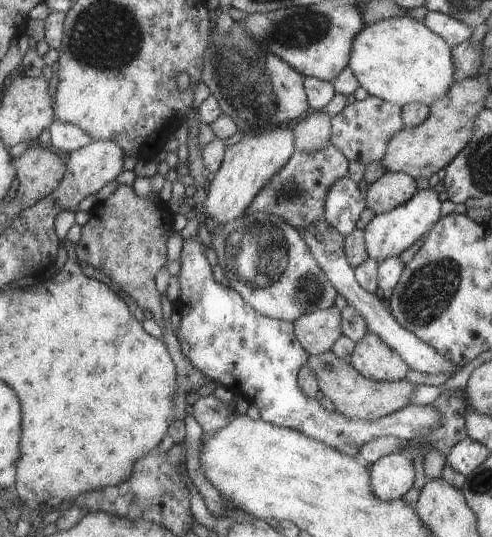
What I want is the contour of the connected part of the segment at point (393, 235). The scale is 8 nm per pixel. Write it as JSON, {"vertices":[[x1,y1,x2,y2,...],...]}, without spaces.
{"vertices":[[432,188,418,189,410,199,402,205,395,206,386,213,375,214,363,229,363,241,367,256,377,263,385,258,397,256,408,248,416,239,432,228,432,222,438,221,440,202]]}

